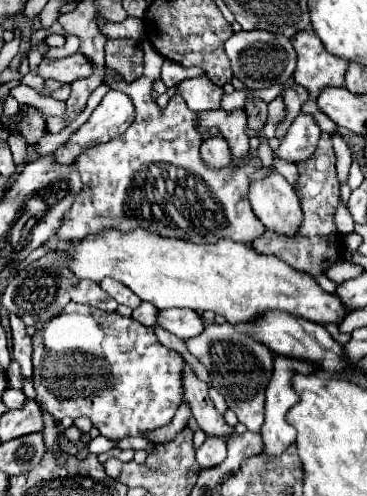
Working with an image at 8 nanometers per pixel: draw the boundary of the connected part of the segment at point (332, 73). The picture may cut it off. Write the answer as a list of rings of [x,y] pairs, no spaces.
[[[301,31],[297,33],[295,37],[291,37],[291,43],[297,51],[297,69],[295,69],[295,83],[297,85],[303,85],[307,91],[309,91],[309,99],[303,105],[302,112],[311,115],[321,131],[327,131],[327,133],[333,133],[337,129],[337,125],[327,117],[317,106],[317,98],[319,93],[327,86],[343,87],[343,81],[345,81],[345,71],[347,71],[347,61],[341,59],[341,57],[333,57],[331,53],[325,51],[323,43],[319,41],[319,37],[315,37],[313,31]]]

